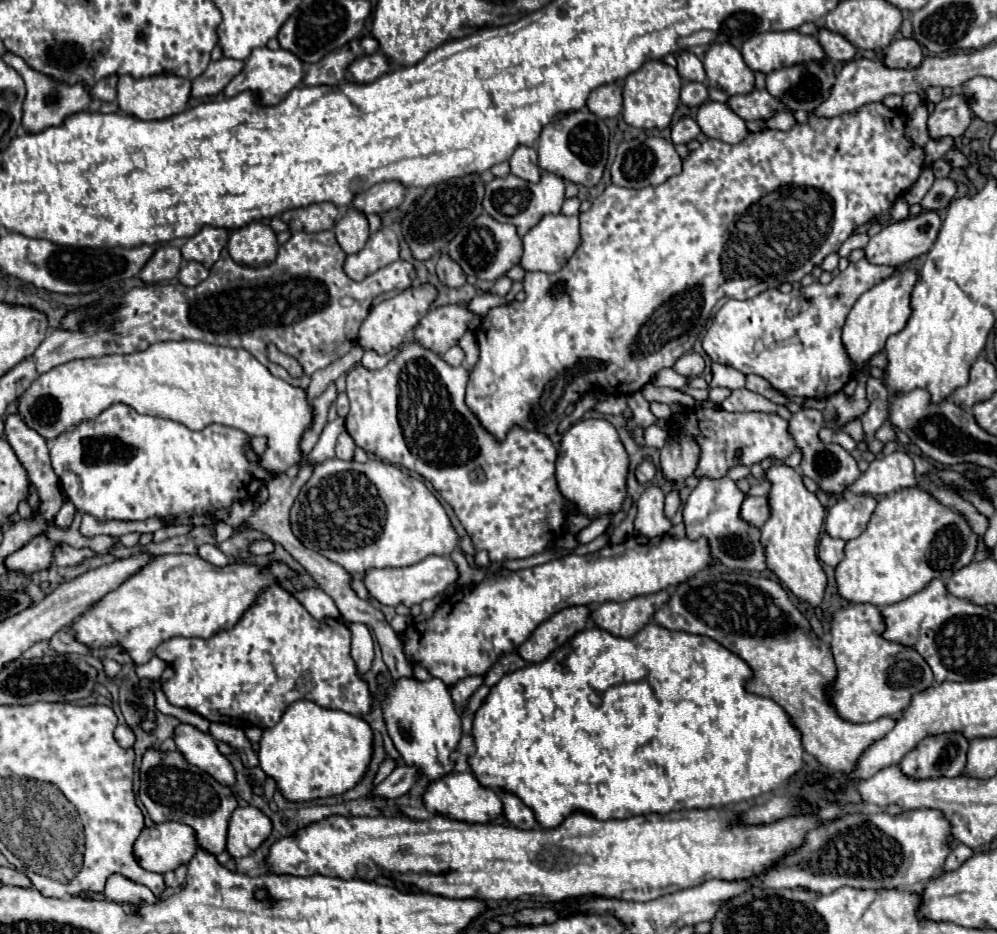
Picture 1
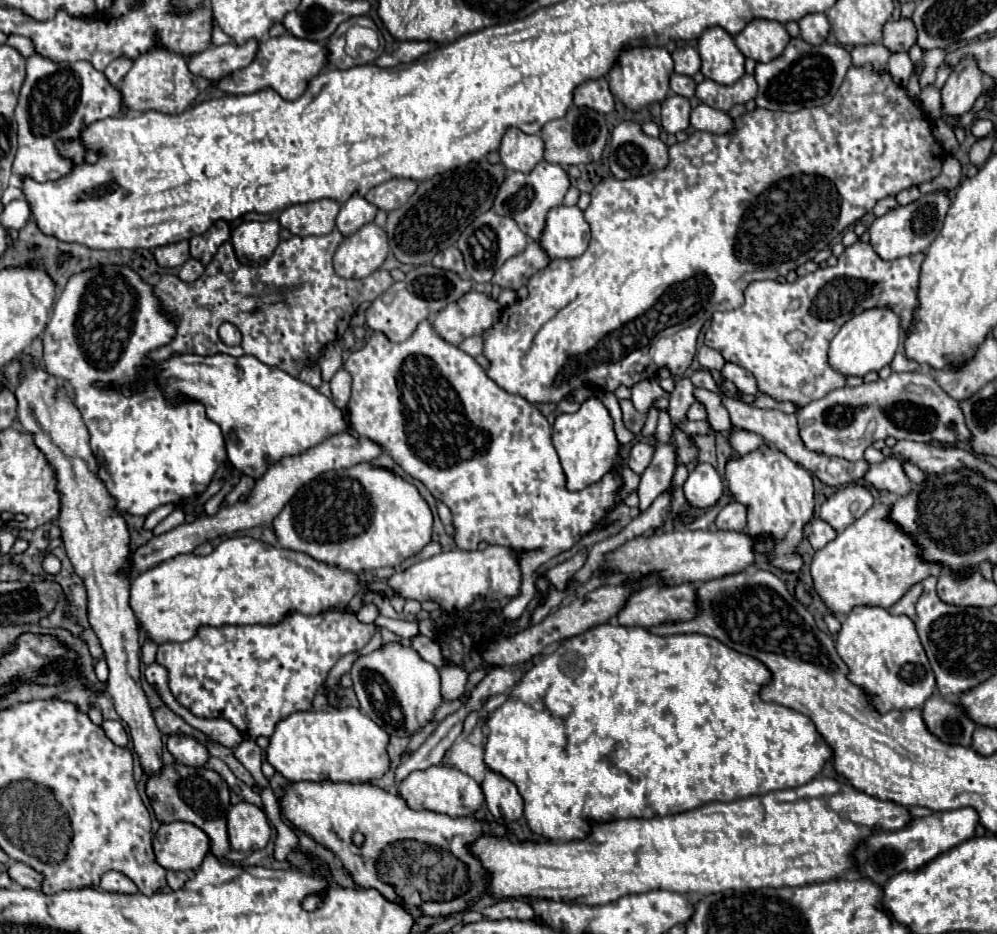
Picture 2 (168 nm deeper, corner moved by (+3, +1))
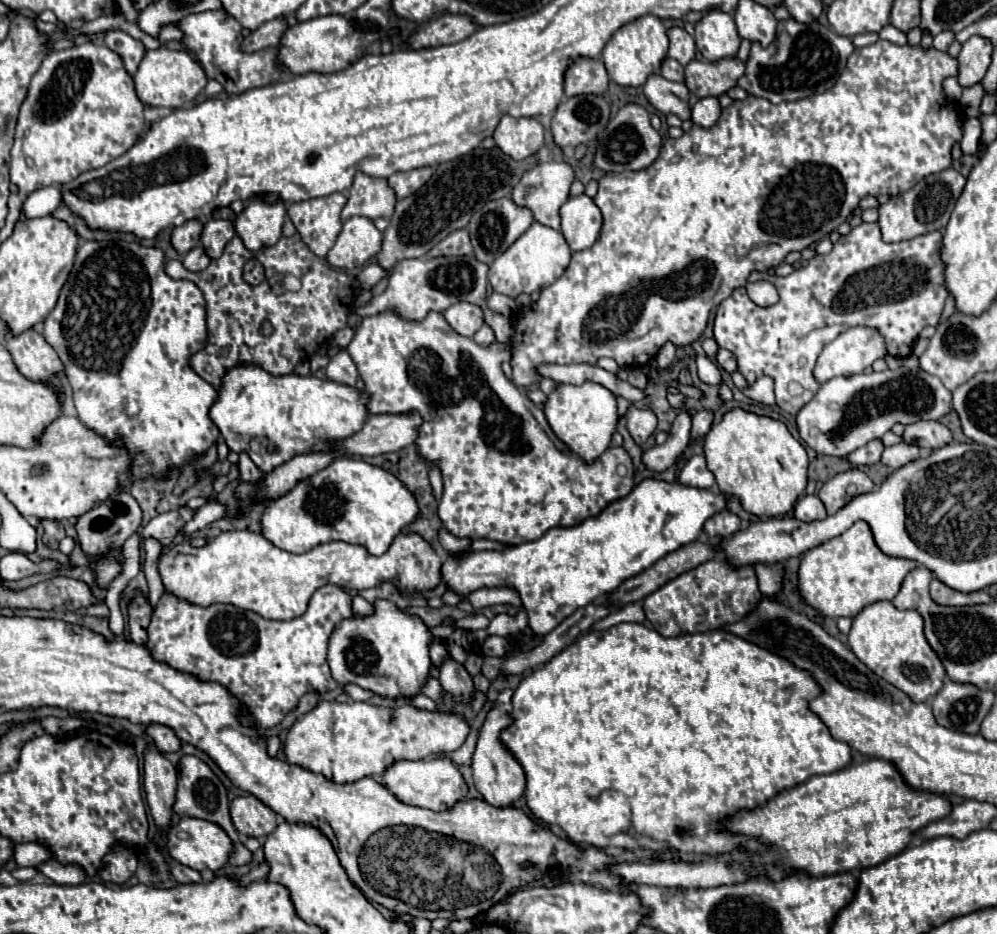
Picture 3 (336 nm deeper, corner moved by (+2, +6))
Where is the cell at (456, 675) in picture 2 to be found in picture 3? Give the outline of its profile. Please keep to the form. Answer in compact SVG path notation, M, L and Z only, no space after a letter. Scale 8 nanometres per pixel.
M320 702L314 710L308 714L296 718L292 728L288 730L286 742L284 742L284 754L290 764L298 764L310 772L320 772L328 780L346 784L356 782L360 778L372 776L372 774L384 774L386 768L390 768L398 760L422 760L426 756L434 754L448 754L458 750L466 736L470 732L470 724L464 716L454 712L428 712L420 710L410 704L410 708L400 708L394 712L392 708L380 704L368 704L368 702Z

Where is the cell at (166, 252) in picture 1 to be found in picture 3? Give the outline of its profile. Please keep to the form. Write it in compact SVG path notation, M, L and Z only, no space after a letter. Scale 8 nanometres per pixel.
M190 220L184 222L182 226L176 226L172 236L170 236L170 244L174 246L174 250L184 256L186 252L190 252L192 248L196 248L200 244L200 232L202 232L202 220Z

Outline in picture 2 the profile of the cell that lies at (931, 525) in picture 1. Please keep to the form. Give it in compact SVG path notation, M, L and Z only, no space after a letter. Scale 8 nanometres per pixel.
M875 505L861 519L849 525L823 549L815 551L811 561L813 587L833 615L847 615L857 605L877 605L889 609L915 583L935 575L941 567L919 557L919 549L889 517L889 505Z

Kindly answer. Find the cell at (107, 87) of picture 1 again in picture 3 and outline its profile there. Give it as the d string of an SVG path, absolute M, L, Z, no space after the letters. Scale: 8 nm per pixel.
M120 30L106 32L104 42L110 50L114 50L122 58L126 72L132 76L136 72L142 56L144 56L144 52L146 52L144 44L132 36L128 36L126 32L120 32Z

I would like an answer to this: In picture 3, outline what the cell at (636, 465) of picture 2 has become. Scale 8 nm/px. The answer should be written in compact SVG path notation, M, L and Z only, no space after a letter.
M630 406L626 418L628 418L628 432L630 432L630 436L634 438L634 442L638 446L642 446L656 430L656 416L654 416L654 412Z

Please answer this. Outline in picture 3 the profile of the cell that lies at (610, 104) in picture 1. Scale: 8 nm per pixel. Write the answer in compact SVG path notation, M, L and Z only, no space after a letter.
M578 58L564 76L564 92L568 98L578 94L604 96L608 90L608 74L600 58Z

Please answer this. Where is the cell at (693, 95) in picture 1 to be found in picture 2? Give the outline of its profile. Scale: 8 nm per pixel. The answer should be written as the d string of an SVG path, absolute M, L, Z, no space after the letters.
M673 73L671 79L669 79L669 87L677 95L685 95L685 97L693 97L695 95L695 81L693 81L693 77L687 77L687 75Z

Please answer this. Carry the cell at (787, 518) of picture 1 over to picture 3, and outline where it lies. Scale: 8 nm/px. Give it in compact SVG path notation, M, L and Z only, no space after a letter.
M734 408L704 436L704 456L720 492L738 498L746 512L760 518L788 514L806 490L806 450L778 420Z

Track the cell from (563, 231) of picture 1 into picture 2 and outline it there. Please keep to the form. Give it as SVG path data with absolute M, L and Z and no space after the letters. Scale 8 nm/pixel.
M555 207L547 215L547 225L541 235L541 247L551 259L573 259L583 255L591 239L589 223L583 211L575 207Z

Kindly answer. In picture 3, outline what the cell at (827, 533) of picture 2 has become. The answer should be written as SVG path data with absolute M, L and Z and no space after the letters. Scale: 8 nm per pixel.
M802 496L796 506L794 506L794 518L802 520L802 522L814 522L814 520L822 520L826 518L826 508L822 506L818 496Z

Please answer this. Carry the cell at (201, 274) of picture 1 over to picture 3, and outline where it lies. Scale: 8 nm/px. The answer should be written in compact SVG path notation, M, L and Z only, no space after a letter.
M198 246L198 248L192 248L192 250L182 258L182 264L184 264L184 268L190 270L190 272L200 272L200 270L204 270L204 268L210 264L210 258L206 256L204 248Z

